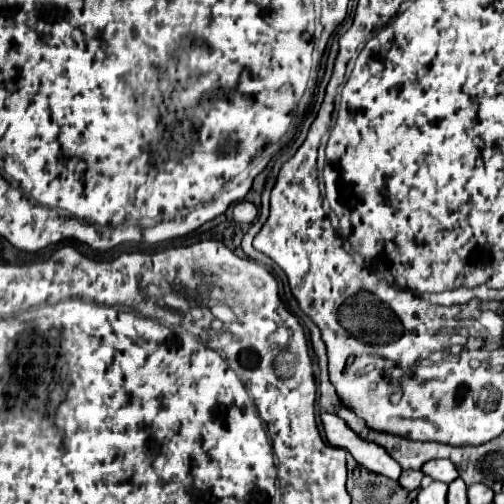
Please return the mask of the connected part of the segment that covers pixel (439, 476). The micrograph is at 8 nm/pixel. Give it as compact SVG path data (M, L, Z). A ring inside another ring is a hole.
M431 459L429 463L425 463L425 465L421 467L421 471L423 471L423 475L427 475L429 479L433 479L433 481L443 481L443 483L451 483L453 479L459 477L455 465L453 465L451 461L447 461L447 459Z

